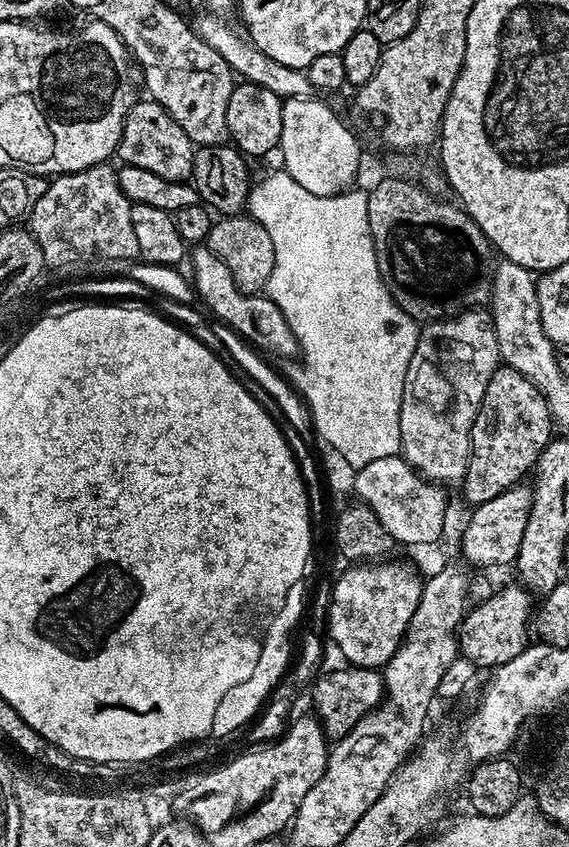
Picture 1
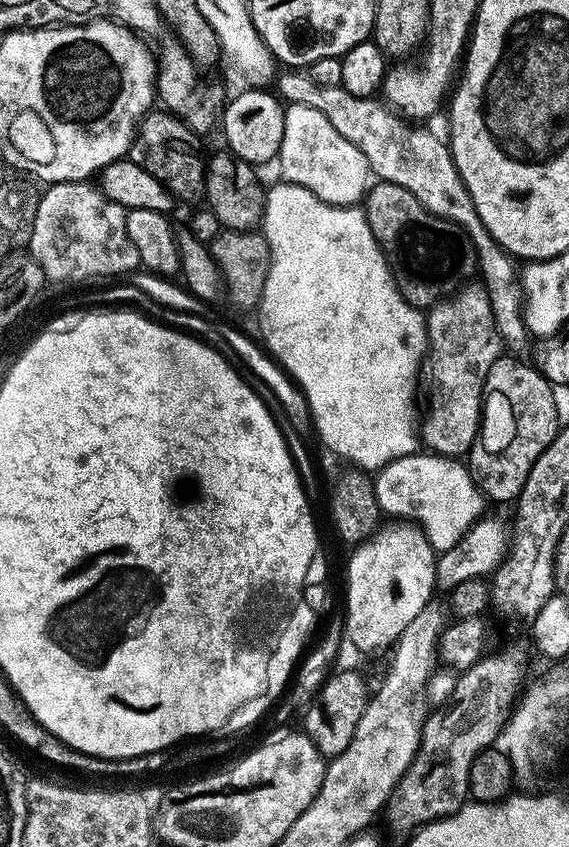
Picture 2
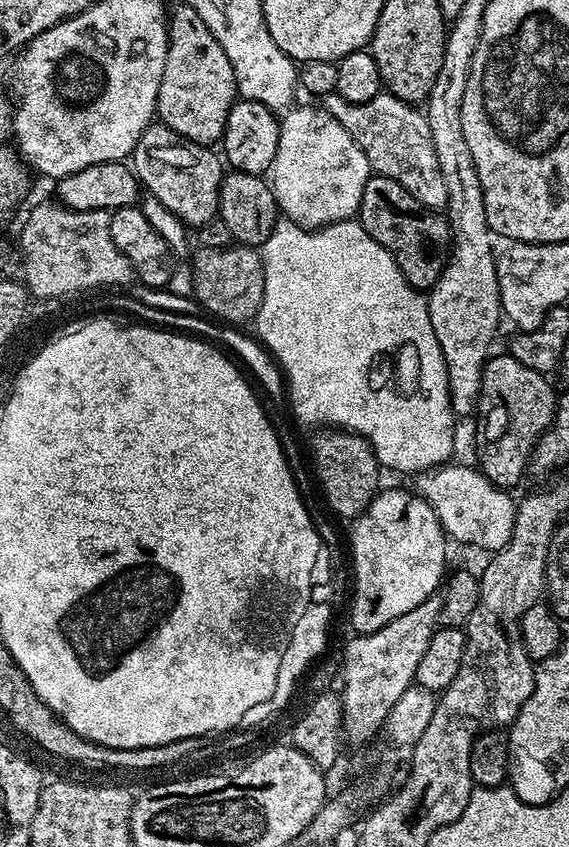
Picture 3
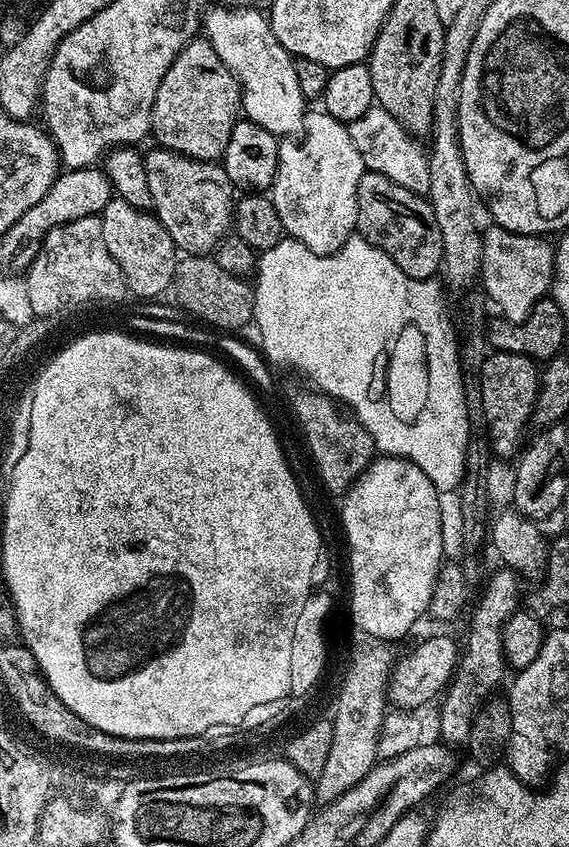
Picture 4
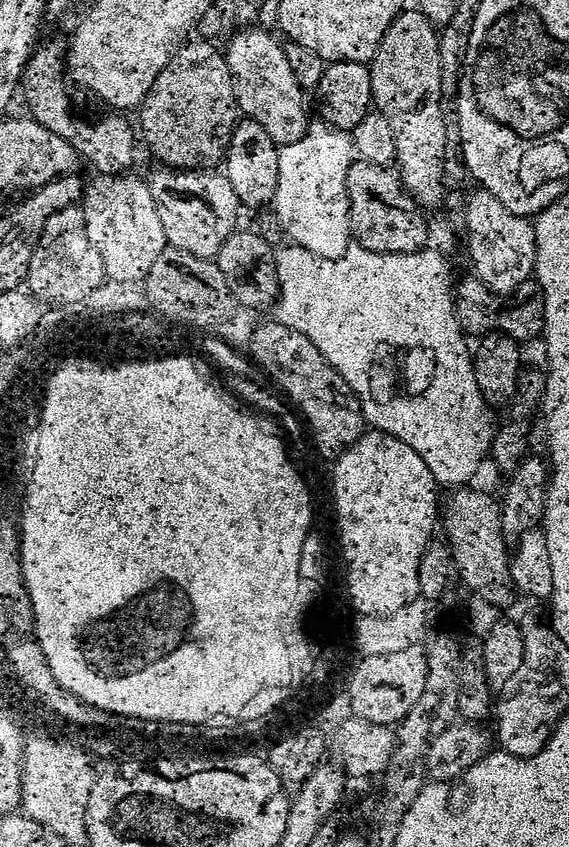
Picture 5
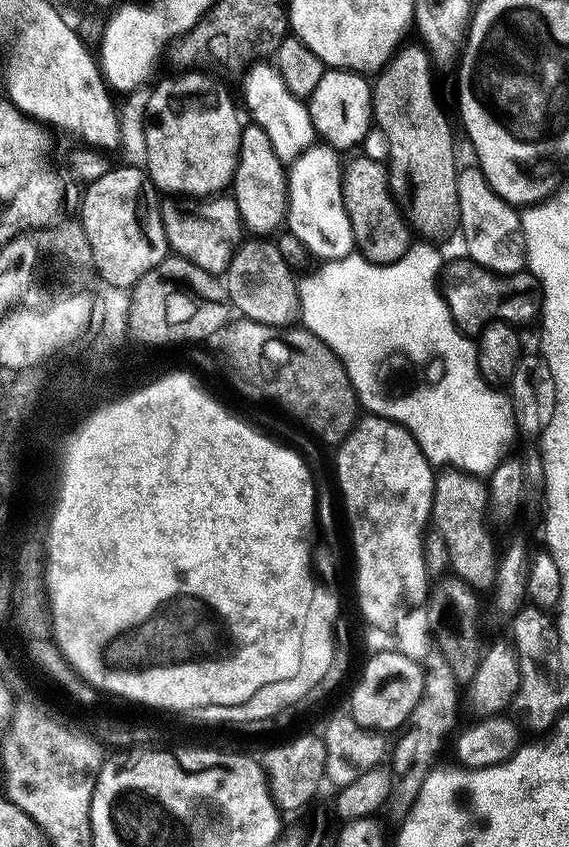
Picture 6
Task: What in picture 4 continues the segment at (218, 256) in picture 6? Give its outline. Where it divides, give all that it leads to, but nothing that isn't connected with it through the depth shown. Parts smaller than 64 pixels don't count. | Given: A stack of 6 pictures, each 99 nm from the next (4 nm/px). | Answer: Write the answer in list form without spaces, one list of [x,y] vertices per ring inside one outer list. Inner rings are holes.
[[[152,146],[144,152],[151,211],[184,254],[208,254],[229,235],[234,224],[234,185],[226,170],[210,160],[195,160],[167,148]]]

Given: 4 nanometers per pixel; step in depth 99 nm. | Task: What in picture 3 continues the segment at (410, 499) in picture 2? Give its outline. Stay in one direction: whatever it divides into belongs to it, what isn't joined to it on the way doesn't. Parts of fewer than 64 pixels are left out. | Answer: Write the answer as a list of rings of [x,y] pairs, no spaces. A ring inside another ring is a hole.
[[[449,462],[419,473],[415,480],[415,491],[436,511],[445,533],[459,545],[477,544],[497,553],[510,542],[517,501],[511,500],[505,489],[491,484],[475,467]]]

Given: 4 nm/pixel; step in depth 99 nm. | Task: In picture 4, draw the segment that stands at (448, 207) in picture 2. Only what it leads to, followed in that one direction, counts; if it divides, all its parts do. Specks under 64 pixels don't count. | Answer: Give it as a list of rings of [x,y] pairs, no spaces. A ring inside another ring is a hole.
[[[373,106],[362,114],[362,118],[354,118],[347,121],[348,133],[350,139],[354,141],[354,147],[357,148],[358,154],[362,154],[362,162],[365,169],[370,172],[377,172],[390,182],[398,182],[411,192],[427,194],[430,190],[430,162],[428,161],[429,153],[426,151],[419,139],[407,132],[386,109],[379,106]]]

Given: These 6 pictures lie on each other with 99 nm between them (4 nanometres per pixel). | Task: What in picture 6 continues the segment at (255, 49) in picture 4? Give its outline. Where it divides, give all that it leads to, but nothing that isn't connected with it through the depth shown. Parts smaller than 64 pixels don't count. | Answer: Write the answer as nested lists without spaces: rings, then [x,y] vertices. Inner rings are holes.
[[[257,62],[245,73],[244,100],[253,123],[266,130],[273,143],[274,152],[280,161],[291,164],[315,143],[313,120],[309,116],[307,103],[290,93],[276,68],[268,62]]]

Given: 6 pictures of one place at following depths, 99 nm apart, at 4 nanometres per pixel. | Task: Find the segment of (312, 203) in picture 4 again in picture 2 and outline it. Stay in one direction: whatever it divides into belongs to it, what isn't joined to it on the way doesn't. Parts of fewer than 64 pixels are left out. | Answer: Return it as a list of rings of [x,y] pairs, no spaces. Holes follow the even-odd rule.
[[[288,104],[284,109],[284,133],[278,157],[285,181],[313,192],[323,204],[356,206],[365,199],[370,187],[370,169],[366,154],[346,142],[338,130],[314,106]]]

